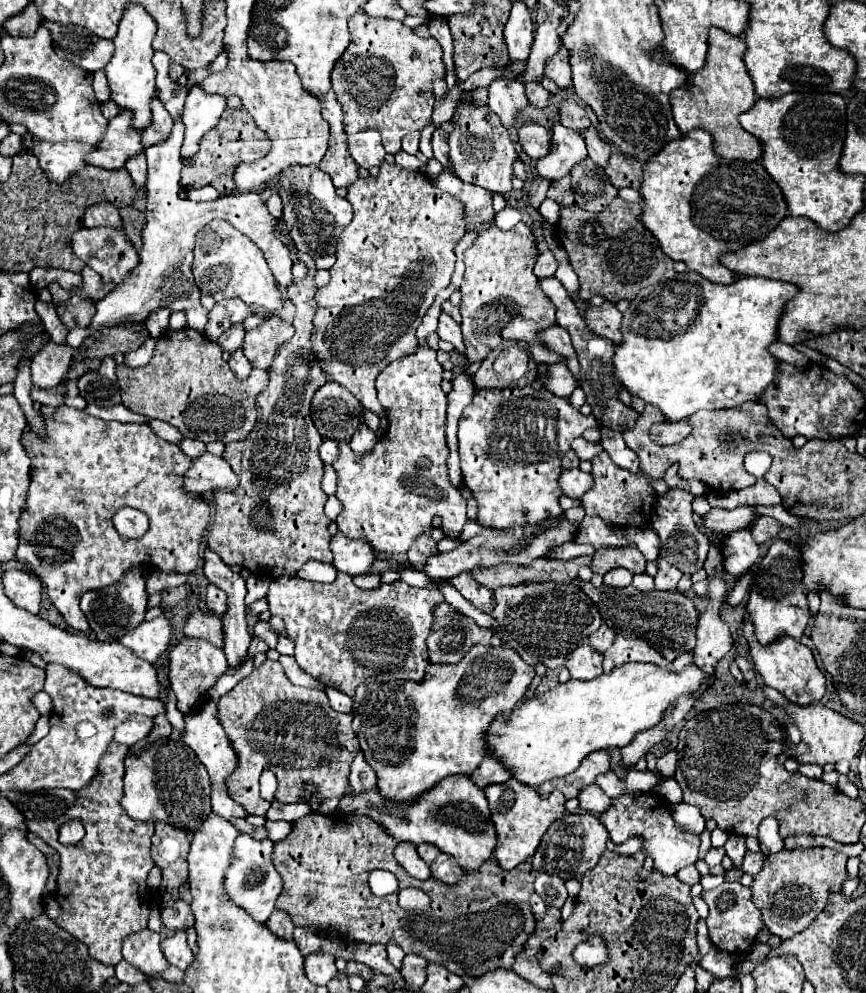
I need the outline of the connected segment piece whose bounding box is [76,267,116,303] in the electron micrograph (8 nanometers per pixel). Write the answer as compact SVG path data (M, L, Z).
M82 269L80 271L80 275L82 275L82 285L76 289L82 297L86 297L86 299L90 299L92 303L96 303L96 301L100 301L102 297L106 297L106 293L110 293L116 285L114 283L104 283L102 281L102 277L98 277L98 273L94 273L92 269Z

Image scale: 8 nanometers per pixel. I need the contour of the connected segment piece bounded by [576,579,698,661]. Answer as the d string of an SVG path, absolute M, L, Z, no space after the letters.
M576 579L576 585L582 587L588 597L598 605L598 611L610 629L614 629L618 635L642 639L648 645L654 645L668 661L674 661L678 655L688 653L696 645L696 623L698 623L698 611L692 603L692 599L680 595L680 593L642 593L638 589L632 589L632 585L624 589L612 589L612 587L592 587L592 583L584 583Z

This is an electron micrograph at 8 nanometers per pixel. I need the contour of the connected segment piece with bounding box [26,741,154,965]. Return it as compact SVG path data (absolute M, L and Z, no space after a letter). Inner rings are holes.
M112 741L102 755L96 777L90 785L76 791L76 803L68 807L58 821L26 821L28 831L38 835L60 855L56 891L60 917L54 923L84 943L90 957L104 965L122 961L122 937L144 929L150 915L150 907L140 905L146 899L146 877L154 867L150 857L154 821L134 821L120 807L126 755L128 747ZM70 819L80 819L86 829L86 835L78 845L58 843L58 827Z

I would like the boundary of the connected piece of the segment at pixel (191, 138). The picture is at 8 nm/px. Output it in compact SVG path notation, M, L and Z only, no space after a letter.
M198 87L190 89L184 105L184 115L182 115L184 143L182 143L180 155L184 163L192 161L192 157L198 153L200 139L212 127L216 127L224 109L226 109L226 97L202 93L202 89Z

